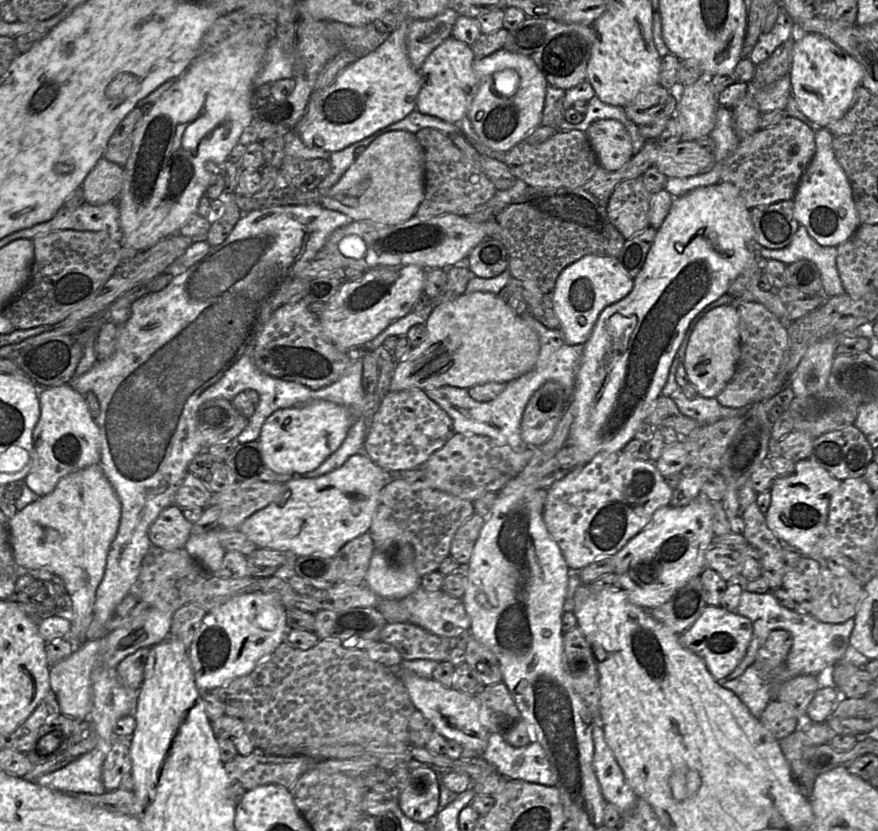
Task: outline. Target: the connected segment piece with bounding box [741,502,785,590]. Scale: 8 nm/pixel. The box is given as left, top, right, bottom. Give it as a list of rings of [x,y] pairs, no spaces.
[[[756,502],[751,503],[741,516],[745,523],[744,537],[748,544],[759,550],[763,577],[770,590],[782,587],[785,561],[782,542],[773,534]]]

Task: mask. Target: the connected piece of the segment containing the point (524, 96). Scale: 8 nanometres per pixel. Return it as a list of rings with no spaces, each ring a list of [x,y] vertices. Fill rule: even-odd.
[[[503,48],[487,57],[475,59],[473,71],[478,80],[478,91],[467,116],[482,144],[495,151],[507,153],[522,142],[530,131],[540,126],[548,82],[531,58]],[[507,68],[518,73],[519,84],[515,93],[503,96],[495,89],[495,75]]]

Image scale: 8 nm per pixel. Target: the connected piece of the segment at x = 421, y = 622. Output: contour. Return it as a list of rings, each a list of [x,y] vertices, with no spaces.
[[[421,586],[398,600],[409,612],[408,623],[419,626],[439,637],[455,639],[470,629],[470,618],[461,599],[440,590],[426,590]]]

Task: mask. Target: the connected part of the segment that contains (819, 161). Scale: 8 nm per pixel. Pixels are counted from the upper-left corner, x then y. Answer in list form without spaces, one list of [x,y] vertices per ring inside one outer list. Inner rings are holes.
[[[827,128],[815,130],[816,150],[806,167],[793,197],[794,218],[821,246],[839,246],[861,225],[853,200],[852,188],[832,147],[833,135]]]

